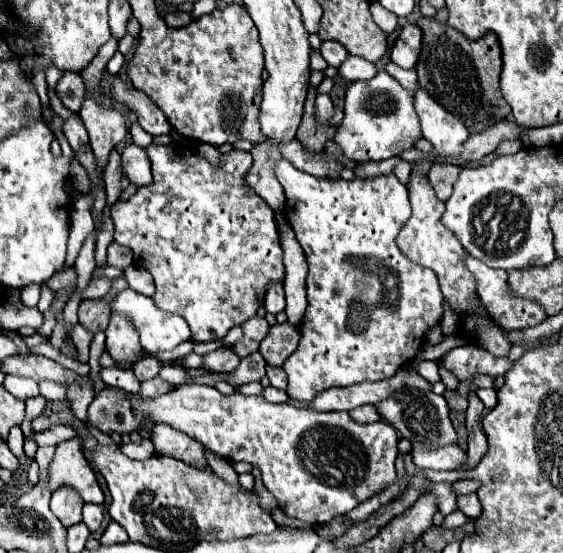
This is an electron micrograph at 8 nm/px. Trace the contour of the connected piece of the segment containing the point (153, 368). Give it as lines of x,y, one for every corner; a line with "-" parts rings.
143,357
143,359
139,359
135,363
133,373
135,373
137,379
151,379
151,377
159,375
161,367
163,367
163,363
159,359
155,359
155,357

